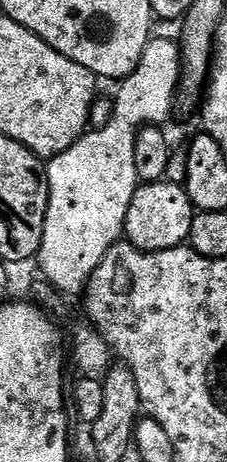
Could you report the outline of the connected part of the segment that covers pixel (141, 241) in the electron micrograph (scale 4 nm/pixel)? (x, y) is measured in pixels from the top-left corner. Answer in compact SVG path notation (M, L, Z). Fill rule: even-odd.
M169 179L155 184L139 183L128 206L125 239L141 252L163 252L183 247L189 241L196 209L181 183L170 184Z

